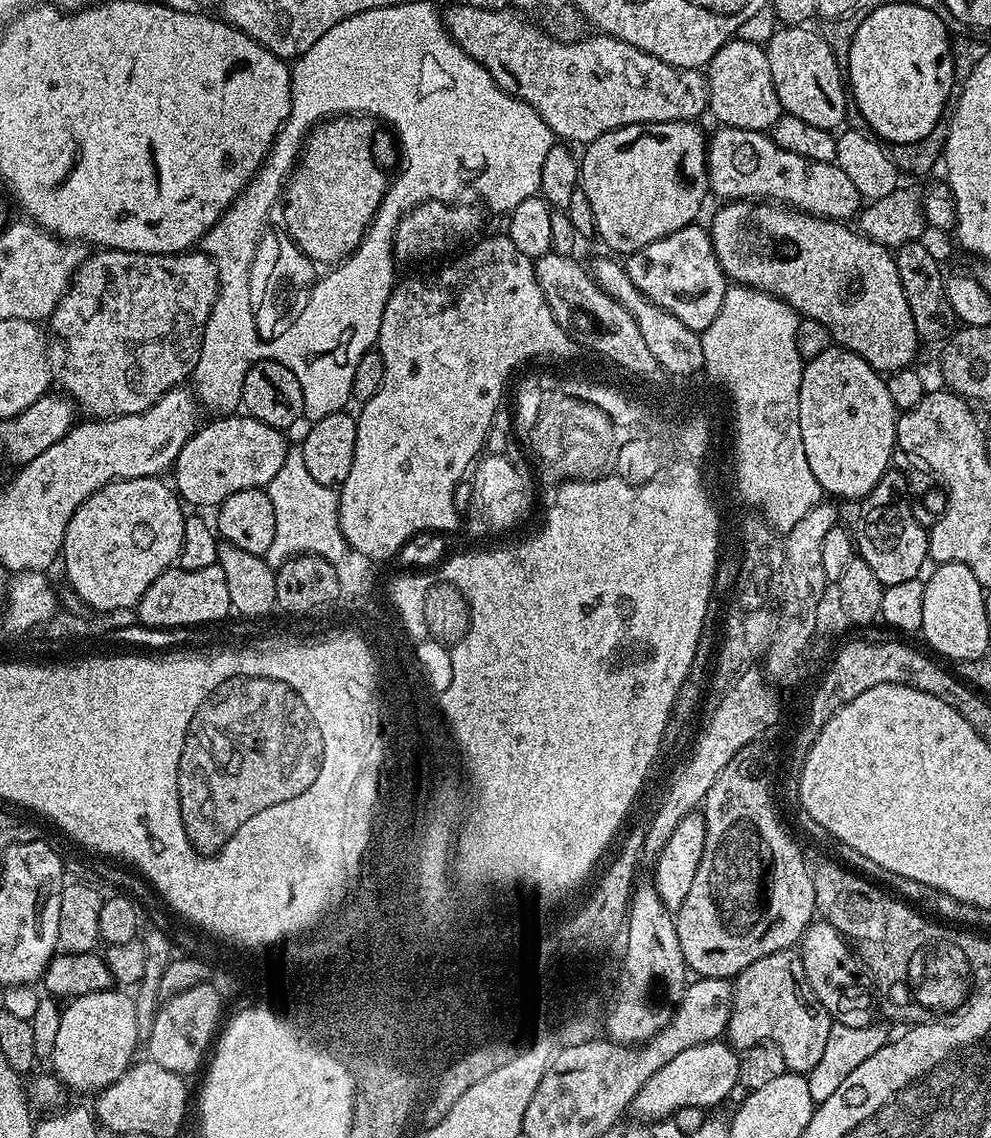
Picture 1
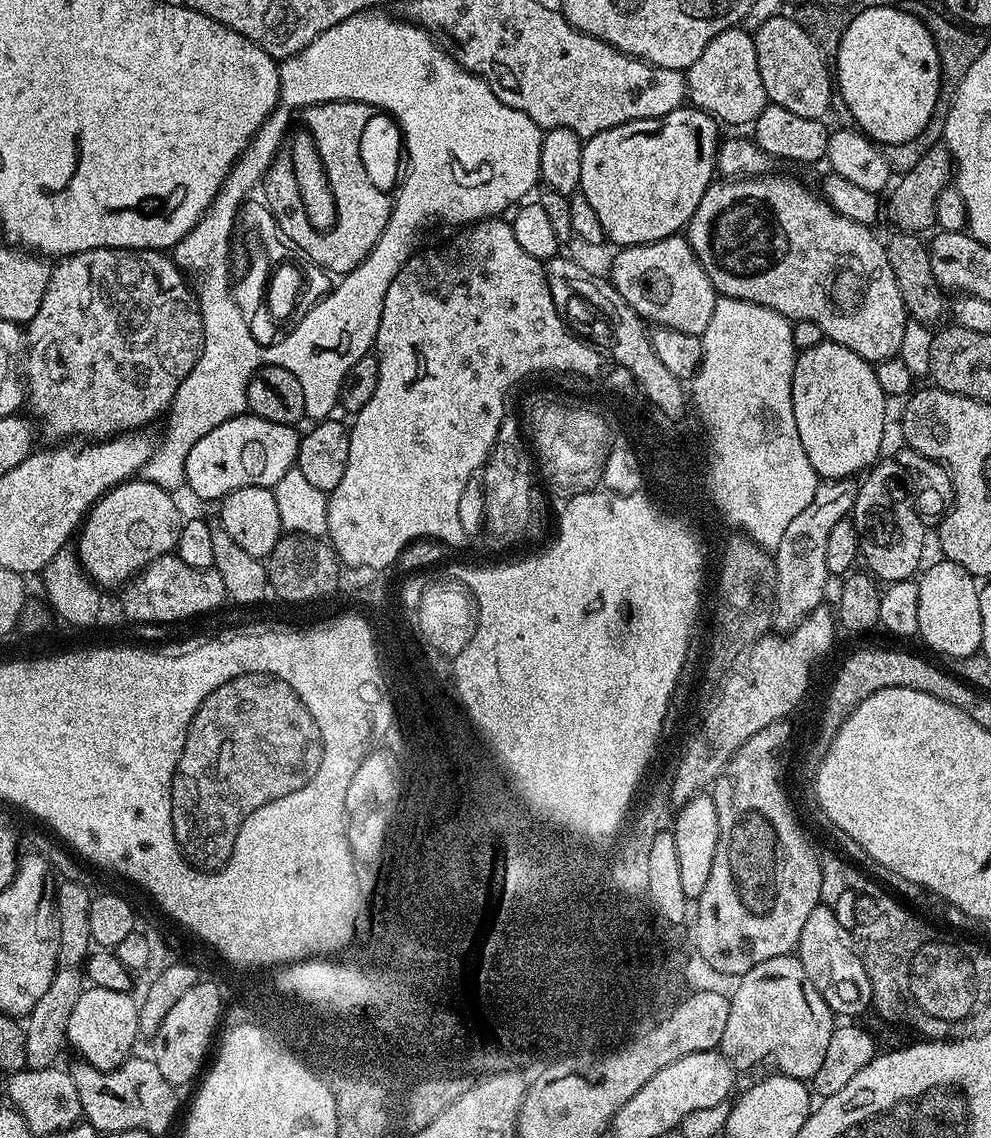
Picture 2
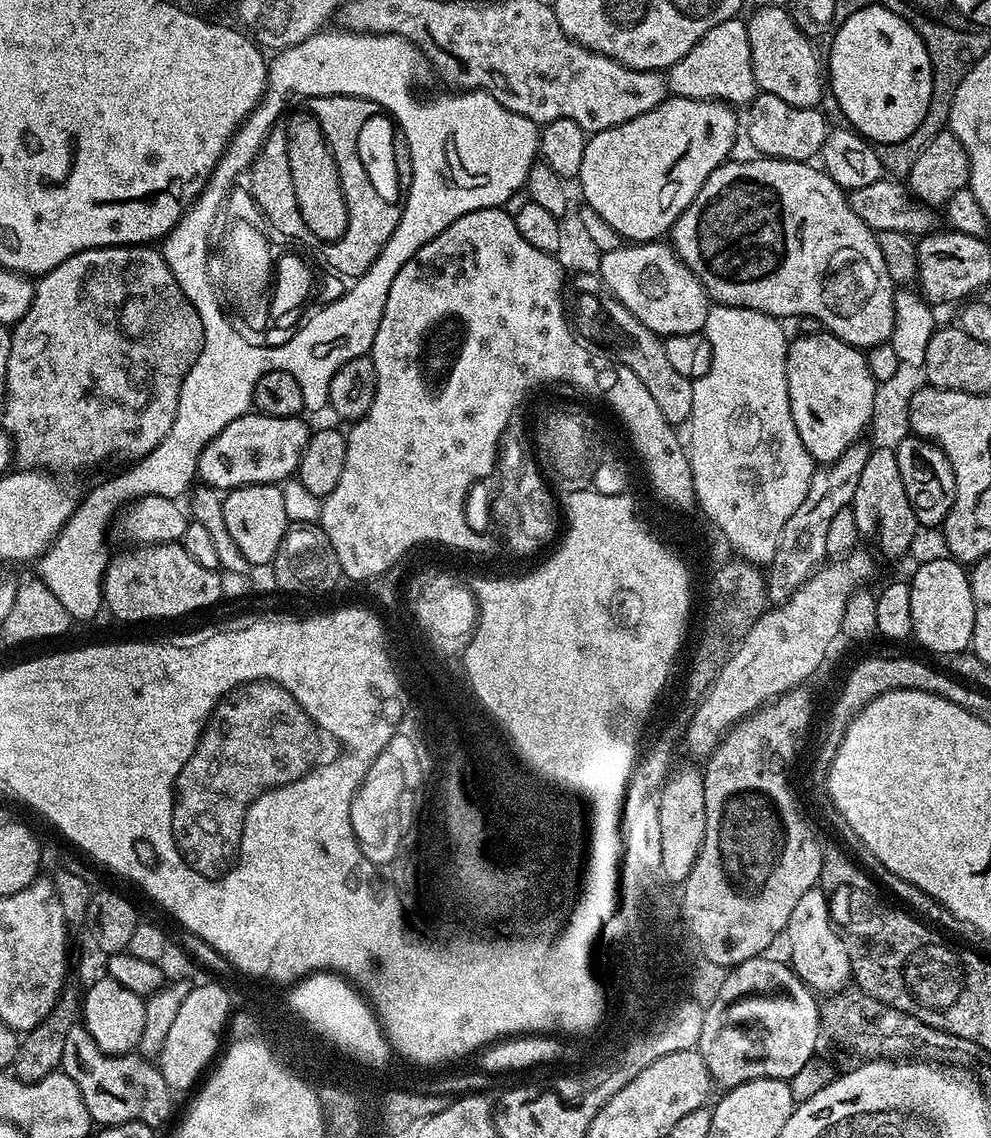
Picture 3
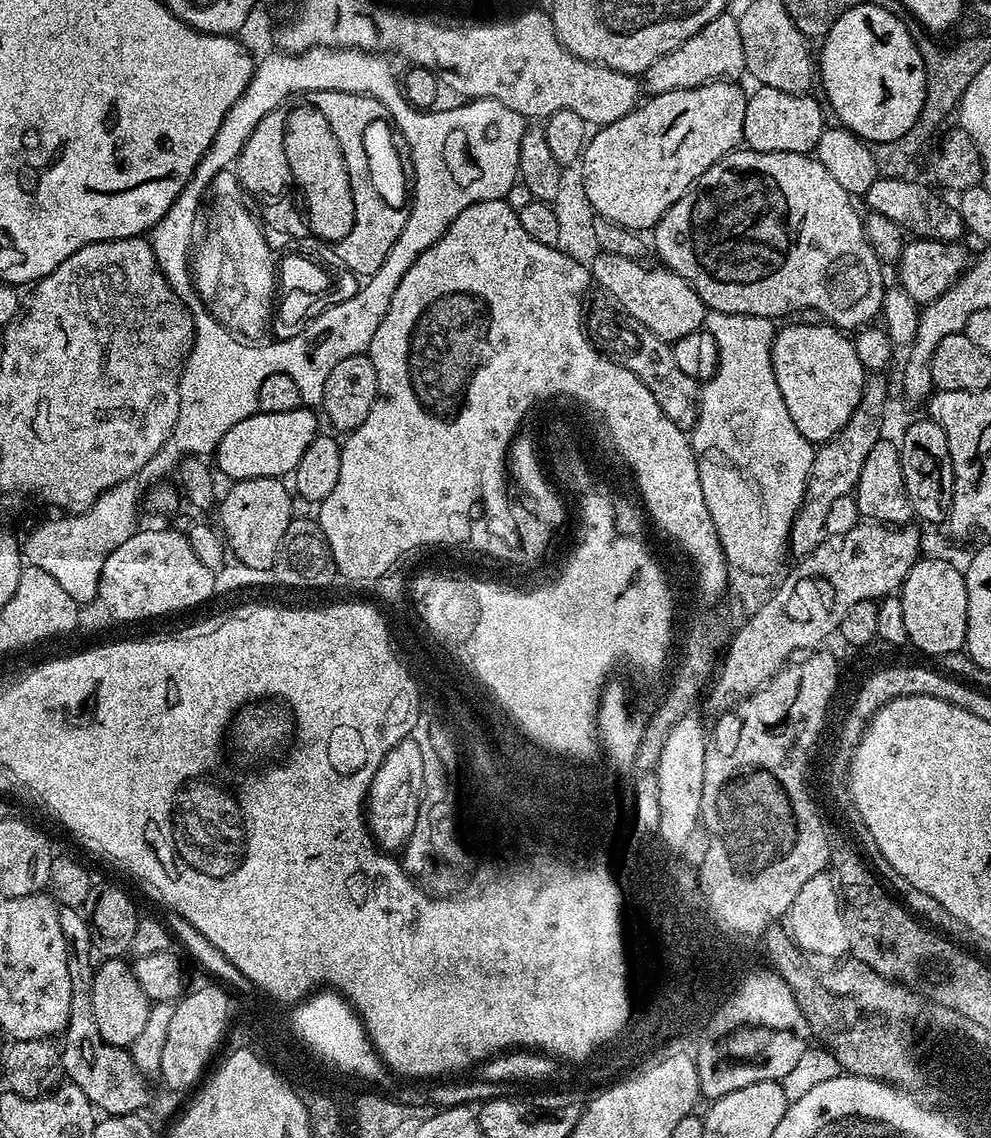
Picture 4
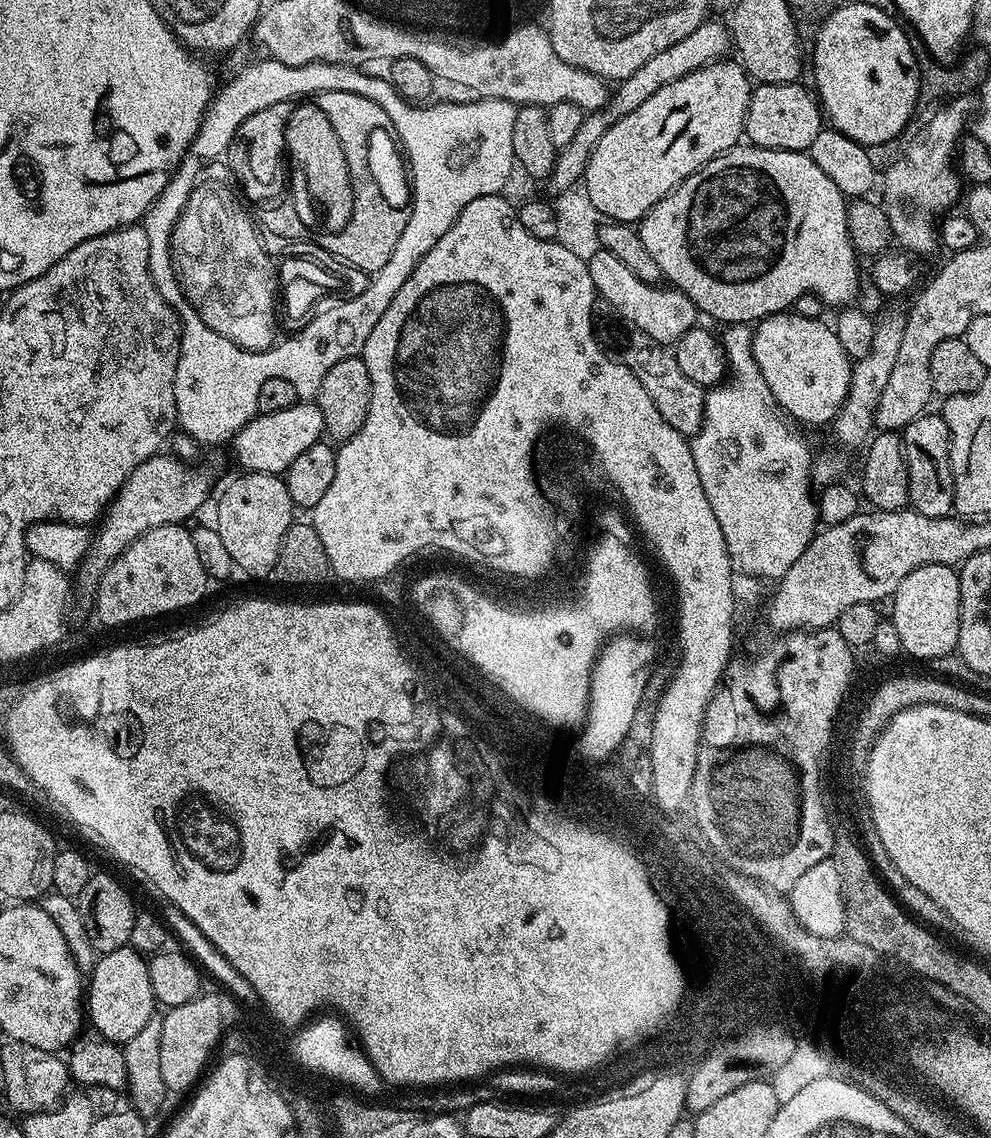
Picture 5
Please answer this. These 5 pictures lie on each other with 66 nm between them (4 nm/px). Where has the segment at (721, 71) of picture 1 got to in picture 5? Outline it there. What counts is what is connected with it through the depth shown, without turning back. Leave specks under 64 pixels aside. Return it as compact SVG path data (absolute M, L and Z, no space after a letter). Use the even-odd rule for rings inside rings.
M705 19L704 23L698 26L698 30L694 30L694 34L686 34L686 38L682 38L682 42L674 42L674 46L669 46L659 54L654 54L654 58L650 58L644 65L638 66L638 70L634 70L634 74L630 78L619 81L617 88L620 89L617 92L615 89L611 93L609 102L604 108L601 108L599 112L590 112L585 115L577 137L570 142L570 146L559 149L556 165L553 166L552 172L546 179L546 184L553 188L553 193L560 193L579 183L594 146L598 146L598 138L602 138L602 134L606 134L606 130L611 124L618 122L626 114L631 114L633 110L638 110L638 106L642 106L642 102L646 102L646 98L650 98L650 94L662 90L662 86L666 86L670 82L678 82L678 78L682 78L687 72L693 72L695 68L703 68L706 64L714 64L718 60L723 60L733 51L734 45L729 25L725 21L723 24L720 20L712 19Z

